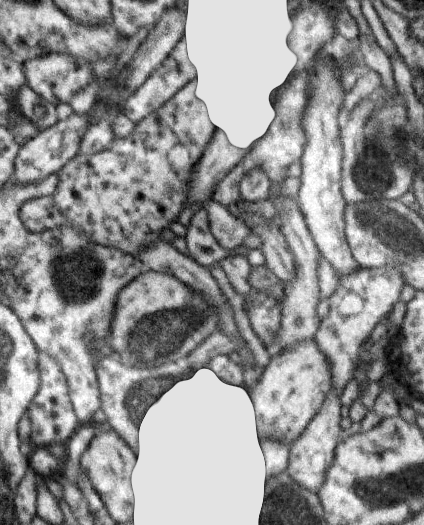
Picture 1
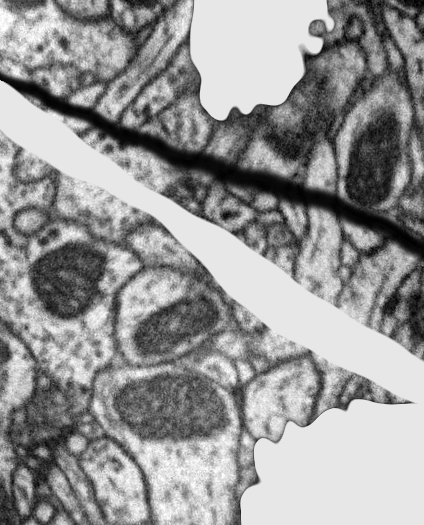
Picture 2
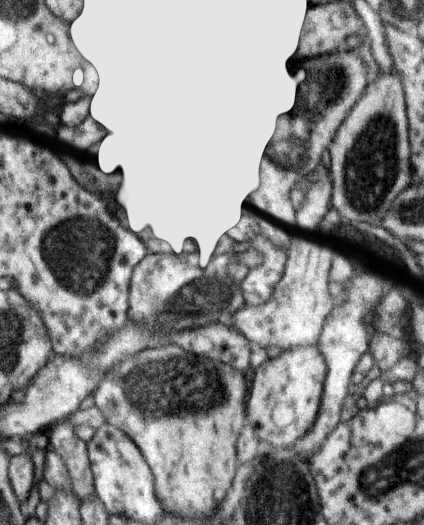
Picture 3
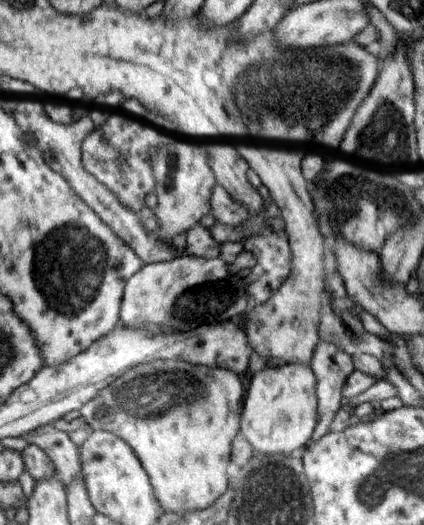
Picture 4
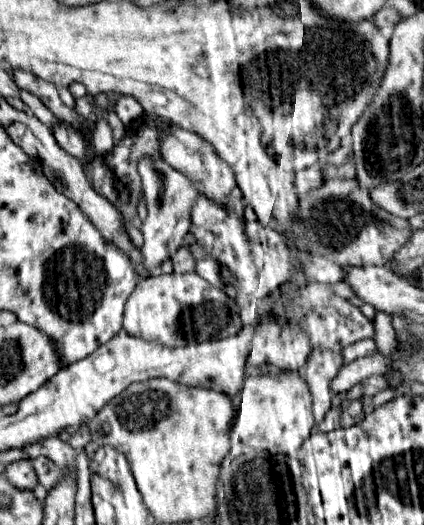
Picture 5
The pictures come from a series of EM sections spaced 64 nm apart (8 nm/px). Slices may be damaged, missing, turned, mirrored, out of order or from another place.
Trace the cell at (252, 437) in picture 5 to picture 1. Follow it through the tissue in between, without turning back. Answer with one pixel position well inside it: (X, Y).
(293, 386)

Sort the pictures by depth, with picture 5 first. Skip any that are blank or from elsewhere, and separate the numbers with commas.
5, 4, 3, 2, 1

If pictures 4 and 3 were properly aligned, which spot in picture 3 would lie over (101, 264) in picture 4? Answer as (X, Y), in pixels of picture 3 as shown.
(110, 250)

